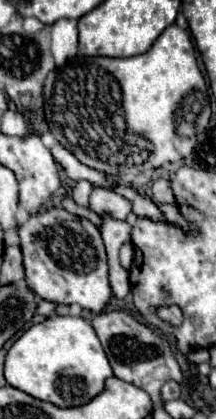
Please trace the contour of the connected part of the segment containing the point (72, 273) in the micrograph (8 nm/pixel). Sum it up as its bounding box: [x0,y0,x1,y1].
[19,207,113,313]

